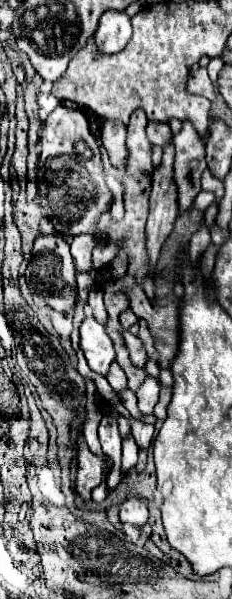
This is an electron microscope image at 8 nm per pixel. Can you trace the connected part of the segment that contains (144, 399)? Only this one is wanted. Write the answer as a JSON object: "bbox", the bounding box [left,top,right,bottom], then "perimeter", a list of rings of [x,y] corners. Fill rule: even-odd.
{"bbox":[136,377,160,414],"perimeter":[[[146,377],[144,383],[138,387],[136,395],[138,395],[138,407],[143,414],[151,414],[154,409],[154,405],[158,403],[158,391],[160,391],[160,385],[152,379],[152,377]]]}

